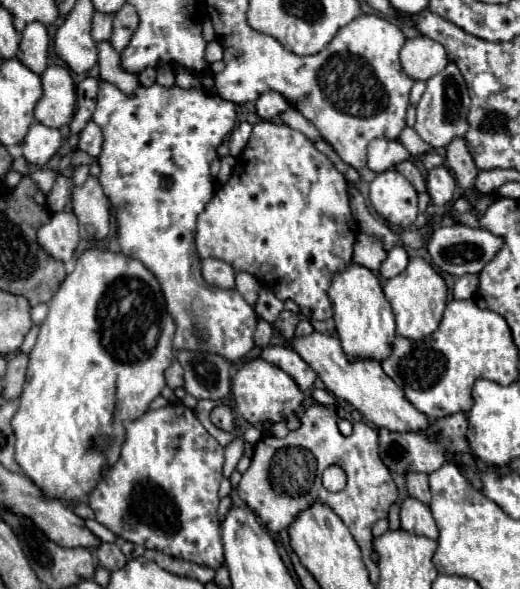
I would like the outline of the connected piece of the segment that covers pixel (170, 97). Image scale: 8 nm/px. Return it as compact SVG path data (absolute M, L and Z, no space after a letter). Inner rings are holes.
M100 81L98 103L92 121L102 129L104 145L98 157L102 167L100 183L106 197L116 209L118 243L126 257L140 259L160 281L168 313L174 317L178 329L174 335L174 349L210 351L230 361L246 357L254 347L254 329L258 317L236 289L216 289L208 285L200 273L200 257L196 253L196 217L204 211L214 195L214 181L210 177L210 161L216 159L216 149L222 139L236 125L234 103L222 97L208 97L202 89L180 89L178 85L166 89L158 83L152 87L138 87L132 97L124 95L112 83Z

